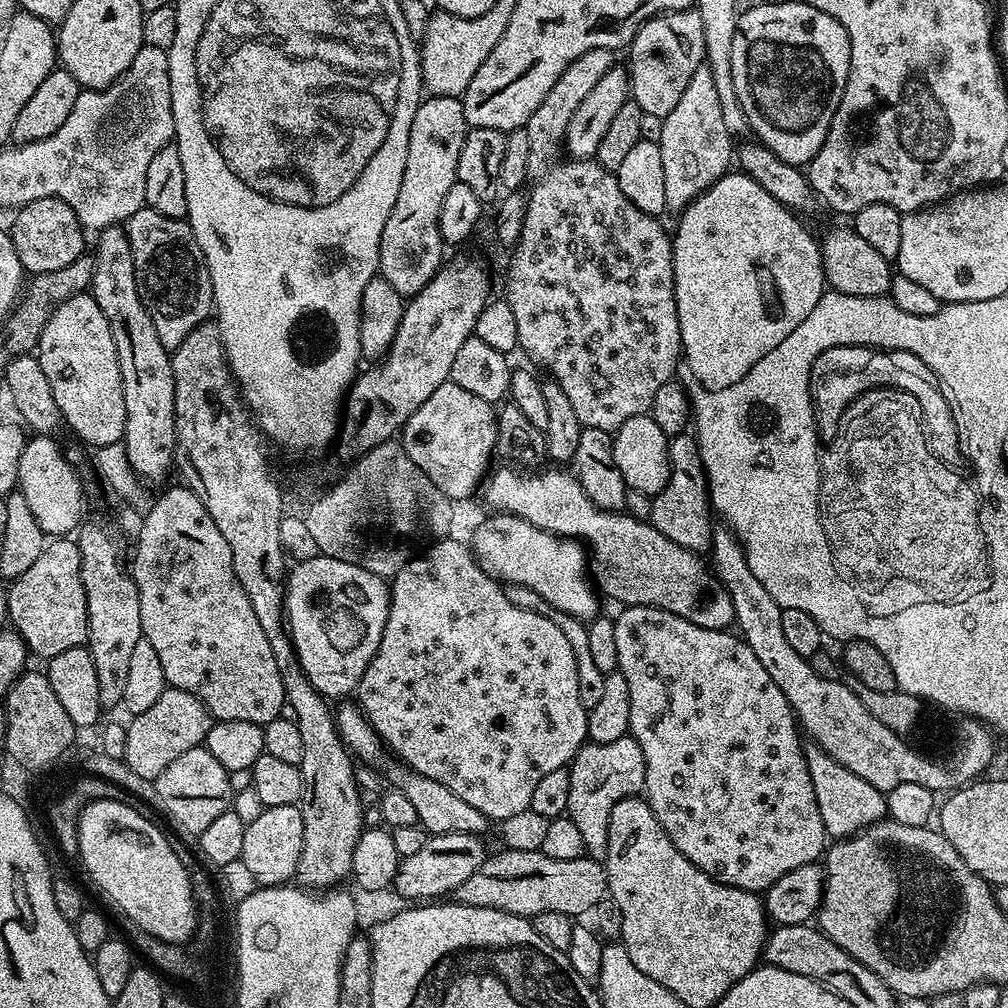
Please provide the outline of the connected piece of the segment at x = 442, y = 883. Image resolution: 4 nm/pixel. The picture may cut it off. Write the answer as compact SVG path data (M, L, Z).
M442 834L429 836L426 846L414 854L403 857L400 869L396 871L394 892L405 896L408 902L428 902L433 898L444 898L447 894L455 893L474 870L482 866L486 858L483 839L474 834Z

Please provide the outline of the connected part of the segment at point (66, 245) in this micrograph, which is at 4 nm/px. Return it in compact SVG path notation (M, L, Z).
M38 198L38 202L30 202L26 207L19 209L15 216L16 221L10 224L10 235L25 273L62 270L62 266L70 266L74 258L85 255L86 229L78 222L74 210L66 206L66 202L58 198Z

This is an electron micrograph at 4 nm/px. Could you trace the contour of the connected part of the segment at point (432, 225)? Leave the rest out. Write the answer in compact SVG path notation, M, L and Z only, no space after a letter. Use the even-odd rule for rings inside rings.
M432 96L421 101L418 110L414 114L414 122L410 122L410 146L406 146L406 170L402 170L402 190L398 190L398 202L394 202L394 210L390 214L390 218L386 218L386 226L382 230L380 267L378 269L379 275L384 276L386 282L390 282L390 286L394 286L394 290L398 290L398 294L405 298L416 297L436 277L437 272L442 267L442 261L445 259L443 256L444 251L446 251L446 245L440 233L440 215L442 214L442 206L446 202L446 194L450 194L450 186L458 183L456 179L456 175L458 174L458 154L462 154L462 142L466 138L468 129L464 103L459 97L455 96Z

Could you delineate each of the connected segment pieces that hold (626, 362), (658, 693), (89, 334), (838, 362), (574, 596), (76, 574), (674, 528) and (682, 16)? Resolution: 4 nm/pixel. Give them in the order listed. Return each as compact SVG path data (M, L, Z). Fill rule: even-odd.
M595 48L594 50L586 50L586 54L582 54L582 58L574 58L574 62L570 62L570 66L566 66L566 70L562 70L558 82L554 82L550 94L546 94L542 106L538 106L538 110L534 110L534 114L530 114L526 125L530 138L528 167L534 173L534 179L531 181L531 184L533 183L532 189L530 189L530 184L526 192L522 230L511 249L513 252L512 261L508 264L506 299L510 310L514 310L514 326L518 326L516 342L519 351L521 353L524 351L534 363L541 364L548 371L547 375L556 380L558 386L562 386L566 398L570 398L570 403L574 405L574 414L578 414L580 425L586 428L606 430L614 434L620 429L622 422L635 416L651 413L654 394L658 394L659 388L669 384L675 377L672 375L676 372L676 363L681 363L682 349L680 347L680 323L678 322L678 306L676 305L674 270L672 269L672 236L669 229L667 232L660 225L661 221L657 217L638 210L638 206L634 206L634 202L630 202L630 198L626 198L626 194L622 194L622 186L618 186L616 174L608 172L601 164L596 163L595 159L564 158L560 164L566 125L570 122L570 117L574 115L574 110L578 110L582 98L586 98L586 94L590 94L590 90L594 90L594 86L600 81L602 74L606 74L606 70L614 67L612 56L614 56L613 49Z
M630 604L619 611L614 616L614 638L618 645L618 670L622 678L626 678L626 687L630 690L628 731L638 746L642 746L642 758L646 762L642 796L648 801L650 810L654 810L654 818L658 818L662 830L666 830L670 842L674 842L674 846L678 846L678 850L710 878L726 886L757 894L767 892L774 882L778 882L778 878L782 878L782 874L790 874L790 870L798 870L798 866L817 863L826 852L826 833L822 826L822 814L818 814L810 770L806 766L804 744L800 740L802 732L786 694L774 686L774 678L766 674L766 666L758 662L754 650L750 650L748 643L731 631L703 628L678 614L670 614L670 610L655 608L653 604Z
M90 294L66 298L66 302L53 310L40 335L38 359L50 382L50 390L54 390L54 402L58 402L61 421L72 427L72 432L78 439L92 444L93 449L123 441L126 398L122 394L122 374L118 366L114 334L110 334L110 322L106 322L106 314L98 310L98 302L94 302Z
M867 346L831 348L814 362L810 386L812 407L816 409L816 430L821 441L835 438L842 414L863 392L872 388L897 388L918 398L918 406L922 406L924 411L924 437L936 461L944 466L960 466L956 464L965 463L958 426L954 426L954 414L946 402L946 394L942 394L934 370L930 370L930 366L926 366L926 362L914 354L877 350Z
M494 514L490 520L484 520L476 529L472 532L472 544L470 540L470 551L477 560L480 561L480 565L501 582L511 582L518 585L530 586L530 590L534 590L534 594L540 595L542 598L546 598L546 602L550 602L550 606L554 606L558 610L562 610L566 614L570 614L576 620L583 620L585 622L594 619L601 611L600 604L596 601L598 597L597 589L594 587L593 581L590 579L590 556L585 550L585 547L576 540L564 537L556 536L553 532L547 532L544 528L538 528L533 524L526 522L525 520L518 519L516 517L509 516L507 514Z
M52 538L45 543L42 554L30 565L26 574L15 577L7 585L8 620L11 627L24 640L33 657L41 656L44 662L52 660L62 650L74 650L88 643L88 611L86 610L86 590L82 582L82 558L80 546L72 538Z
M685 430L671 437L668 456L672 459L670 478L663 490L652 497L650 523L662 534L666 534L670 542L678 542L678 546L697 554L707 553L712 546L714 509L712 497L708 495L708 478L700 463L700 448L696 445L695 435Z
M695 7L677 12L664 12L660 16L655 16L647 20L638 30L638 34L632 39L631 44L626 49L628 61L628 91L630 98L639 106L645 117L663 118L670 114L681 101L682 94L686 91L686 86L695 74L695 71L705 63L704 59L704 35L702 34L702 18Z

